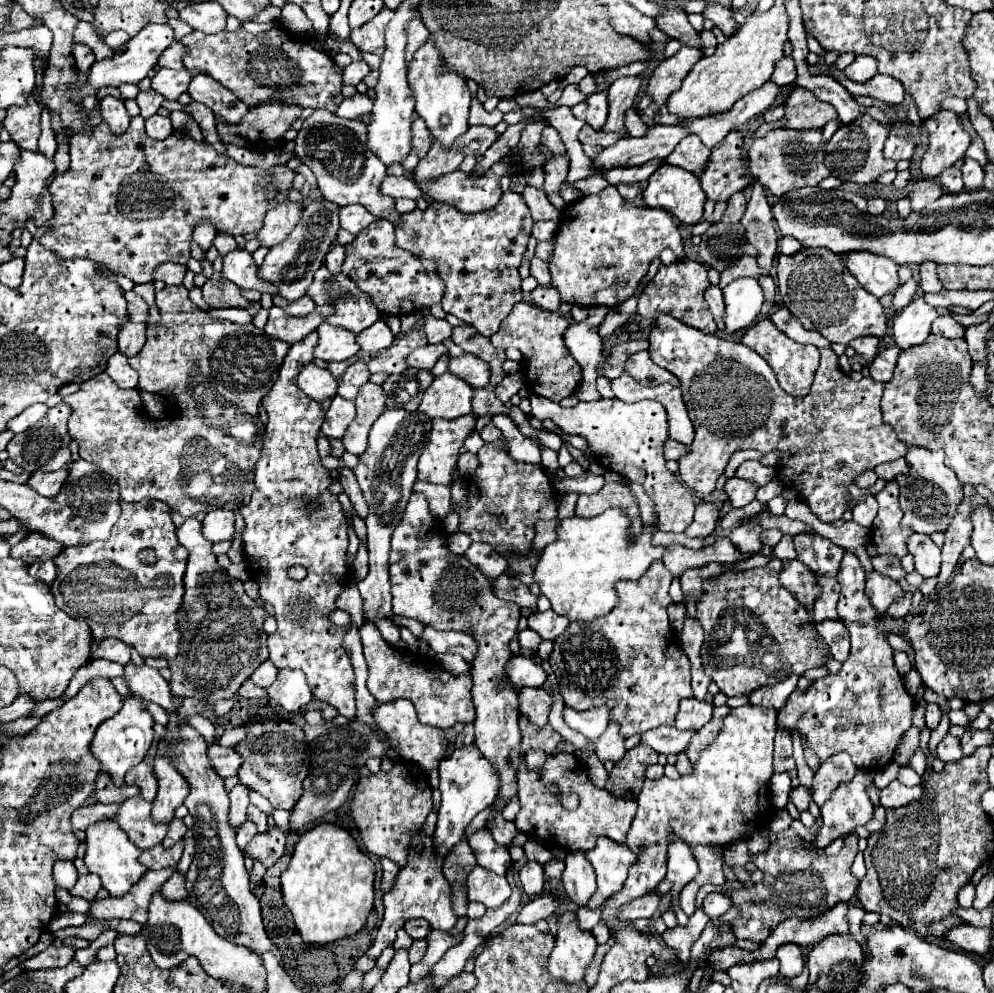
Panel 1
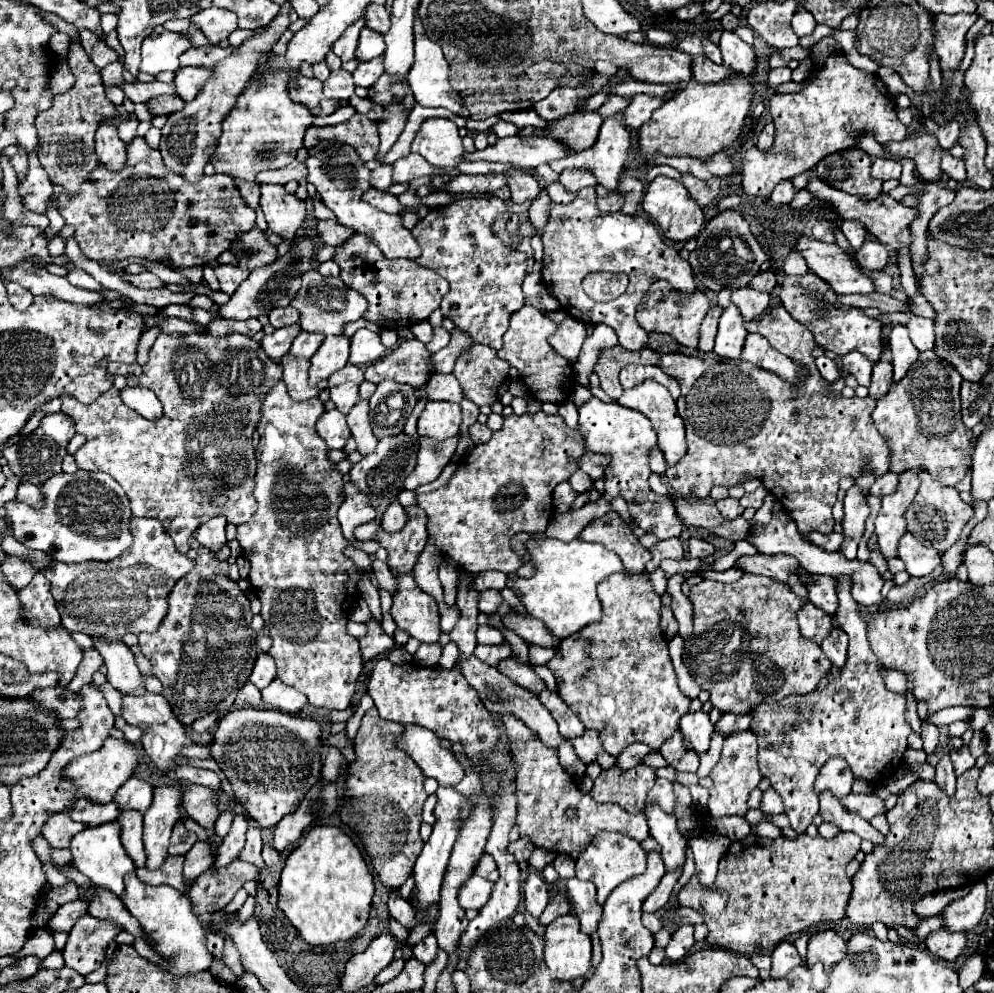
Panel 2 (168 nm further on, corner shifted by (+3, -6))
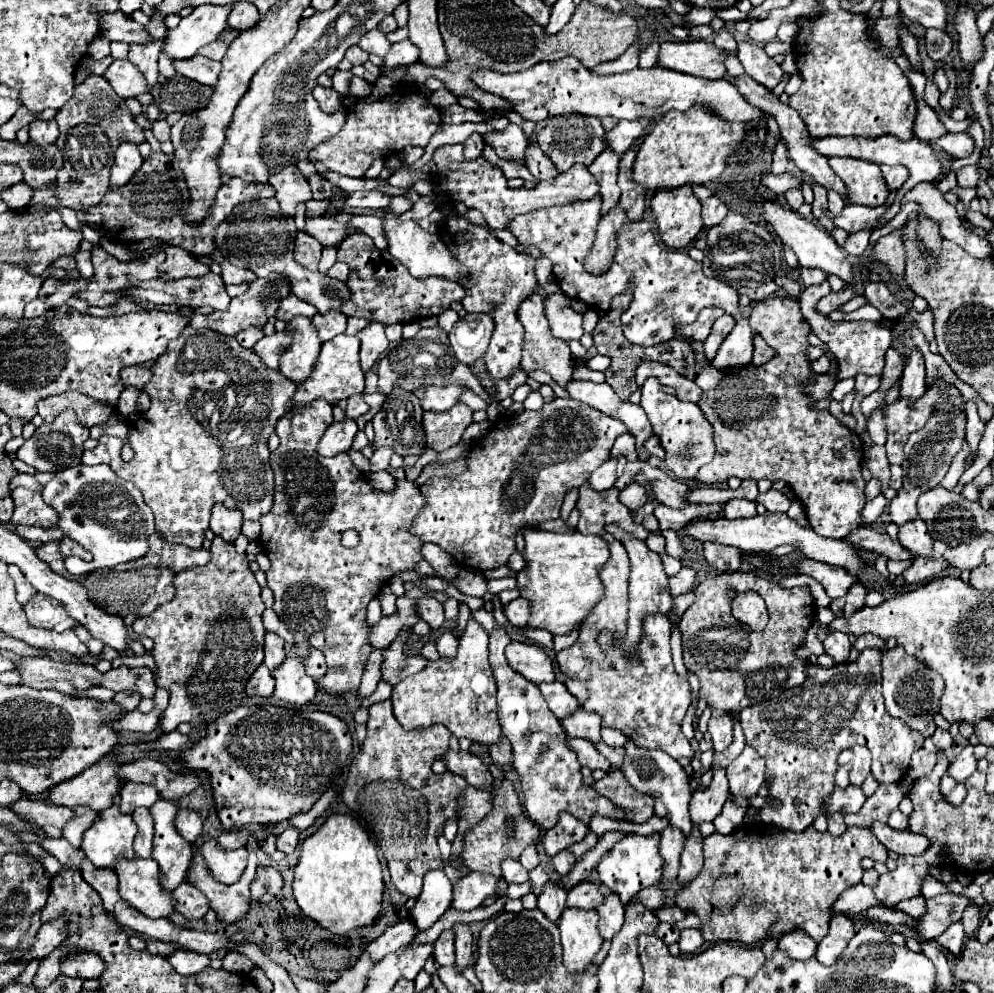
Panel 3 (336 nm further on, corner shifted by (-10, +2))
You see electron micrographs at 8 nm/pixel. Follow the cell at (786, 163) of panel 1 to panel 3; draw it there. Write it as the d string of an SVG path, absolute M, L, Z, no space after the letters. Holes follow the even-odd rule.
M794 187L794 189L788 189L786 193L784 193L784 197L786 197L786 201L788 201L788 205L796 211L802 203L804 203L804 197L802 197L802 191L800 191L800 187Z

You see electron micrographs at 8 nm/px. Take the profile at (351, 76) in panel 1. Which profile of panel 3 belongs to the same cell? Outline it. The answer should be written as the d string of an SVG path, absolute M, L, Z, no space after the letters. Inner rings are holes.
M406 39L400 43L394 43L392 49L388 51L388 55L384 57L384 63L380 65L380 69L396 69L396 67L406 67L410 63L418 61L418 49Z

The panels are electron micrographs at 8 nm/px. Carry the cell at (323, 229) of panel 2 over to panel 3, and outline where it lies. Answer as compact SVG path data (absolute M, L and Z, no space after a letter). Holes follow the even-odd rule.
M316 217L316 219L308 219L304 231L306 231L308 235L316 237L322 245L324 245L324 243L338 245L338 243L346 237L346 225L338 223L334 217Z

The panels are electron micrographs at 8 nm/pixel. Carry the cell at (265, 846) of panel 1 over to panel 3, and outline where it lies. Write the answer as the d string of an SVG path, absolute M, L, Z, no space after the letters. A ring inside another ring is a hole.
M180 883L176 889L174 889L174 897L176 897L176 911L182 913L184 917L188 919L202 919L208 909L210 909L210 903L208 903L208 897L204 897L196 887L192 887L190 883Z

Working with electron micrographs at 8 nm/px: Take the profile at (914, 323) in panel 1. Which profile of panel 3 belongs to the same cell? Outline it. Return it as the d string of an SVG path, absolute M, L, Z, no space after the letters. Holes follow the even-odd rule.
M912 349L904 375L900 379L900 397L910 397L910 401L918 399L926 391L926 381L924 381L924 357L918 349Z

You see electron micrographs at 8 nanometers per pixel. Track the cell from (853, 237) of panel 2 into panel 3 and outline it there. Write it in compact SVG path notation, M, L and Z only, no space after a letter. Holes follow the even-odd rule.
M858 231L858 233L852 233L852 235L848 237L848 243L846 243L844 251L846 251L848 255L860 257L860 255L866 251L866 247L868 247L868 239L870 239L870 231Z

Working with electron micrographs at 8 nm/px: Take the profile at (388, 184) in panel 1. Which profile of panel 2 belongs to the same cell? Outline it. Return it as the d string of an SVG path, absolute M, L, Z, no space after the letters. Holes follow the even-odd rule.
M371 189L371 191L365 191L363 197L361 197L365 203L377 207L379 211L385 211L385 213L399 213L403 209L403 205L397 201L395 195L391 193L385 193L385 191L379 191L379 189Z

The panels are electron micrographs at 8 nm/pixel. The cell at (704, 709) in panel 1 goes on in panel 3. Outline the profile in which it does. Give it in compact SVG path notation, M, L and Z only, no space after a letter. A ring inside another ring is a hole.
M732 715L726 717L712 717L708 721L708 731L712 735L714 751L724 751L732 743Z

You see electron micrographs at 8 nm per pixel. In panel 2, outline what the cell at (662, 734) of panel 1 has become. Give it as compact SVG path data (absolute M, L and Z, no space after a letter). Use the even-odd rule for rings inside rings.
M633 743L631 747L627 747L625 751L621 751L617 755L615 767L619 767L621 771L629 771L629 769L637 767L647 753L649 753L649 747L643 747L643 743Z

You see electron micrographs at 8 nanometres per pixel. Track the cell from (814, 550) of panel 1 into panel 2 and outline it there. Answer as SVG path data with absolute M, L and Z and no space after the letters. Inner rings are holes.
M809 575L813 581L807 583L807 591L809 591L809 601L823 609L827 615L833 615L839 607L837 601L837 581L835 579L827 579L827 575Z

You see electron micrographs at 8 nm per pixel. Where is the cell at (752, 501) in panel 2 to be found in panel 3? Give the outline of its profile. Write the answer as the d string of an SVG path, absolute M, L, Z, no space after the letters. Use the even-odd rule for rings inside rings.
M776 489L760 493L758 499L756 499L756 503L764 505L770 513L786 513L788 507L790 507L790 499L784 493L776 491Z

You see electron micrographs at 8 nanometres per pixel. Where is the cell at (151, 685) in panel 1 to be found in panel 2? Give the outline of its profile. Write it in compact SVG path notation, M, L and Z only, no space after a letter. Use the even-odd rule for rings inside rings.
M95 635L93 647L101 653L107 667L107 679L115 689L129 695L145 693L143 677L135 665L135 657L123 641L105 641Z

